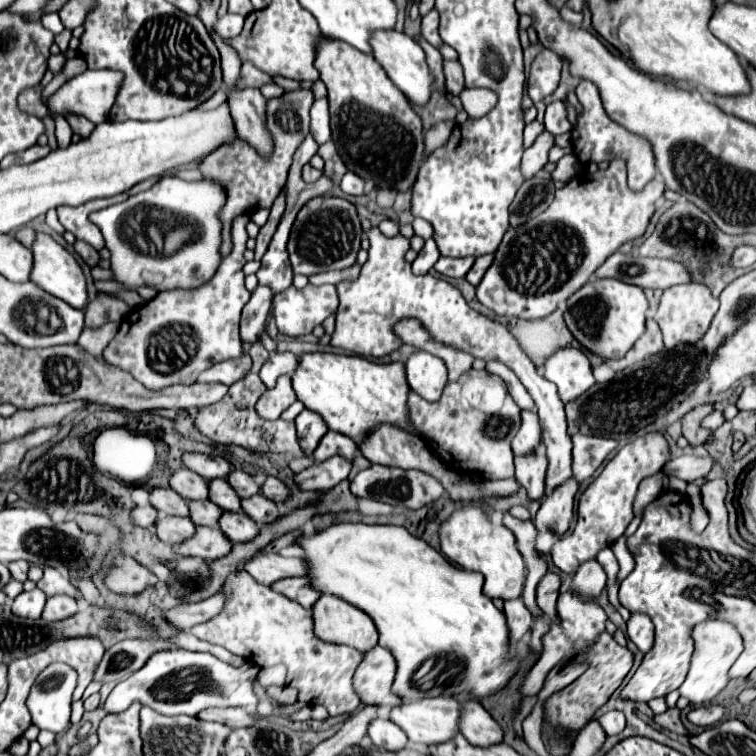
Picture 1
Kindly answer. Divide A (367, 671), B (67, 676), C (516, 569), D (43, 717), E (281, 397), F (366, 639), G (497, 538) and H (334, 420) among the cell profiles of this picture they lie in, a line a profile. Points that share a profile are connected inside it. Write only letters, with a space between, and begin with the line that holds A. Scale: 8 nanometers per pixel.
A
B D
C G
E
F
H

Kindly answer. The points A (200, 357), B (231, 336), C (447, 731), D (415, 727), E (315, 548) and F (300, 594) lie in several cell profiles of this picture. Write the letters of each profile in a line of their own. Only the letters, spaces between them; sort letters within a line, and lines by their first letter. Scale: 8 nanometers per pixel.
A B
C D
E
F

